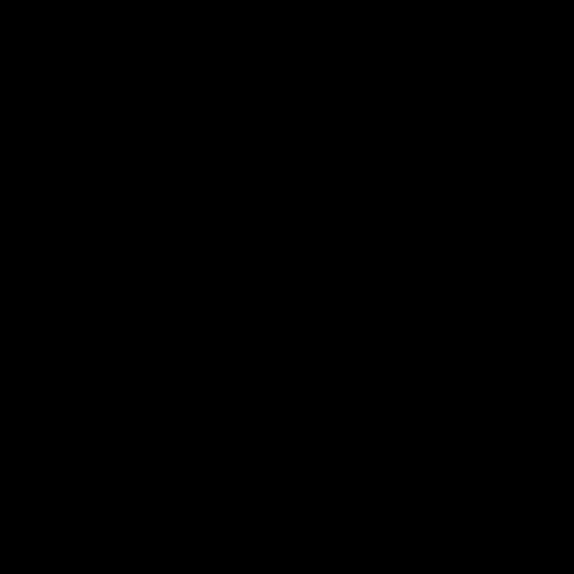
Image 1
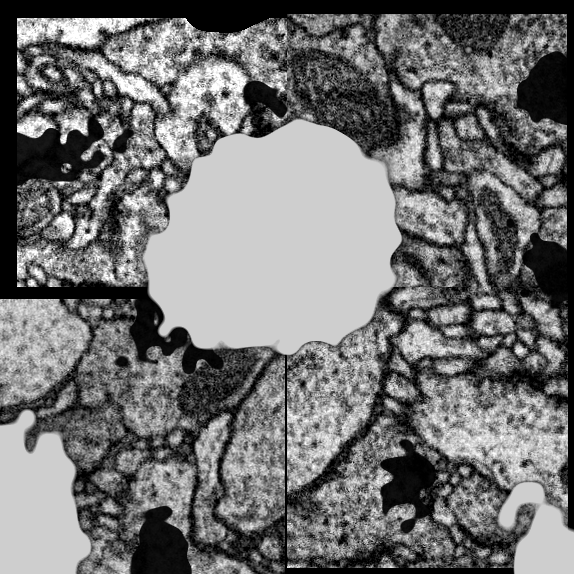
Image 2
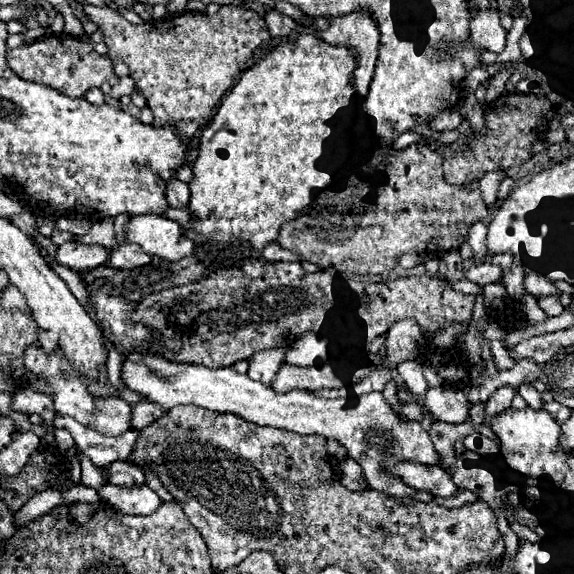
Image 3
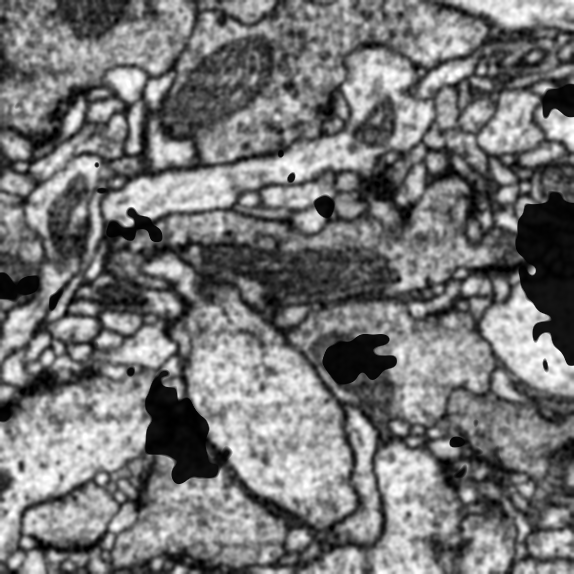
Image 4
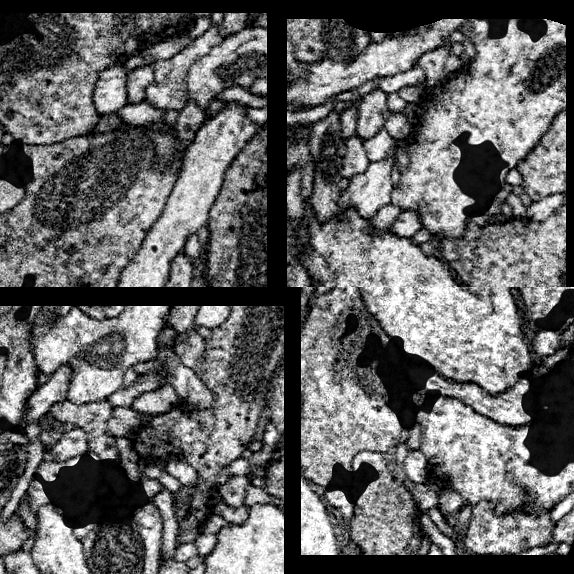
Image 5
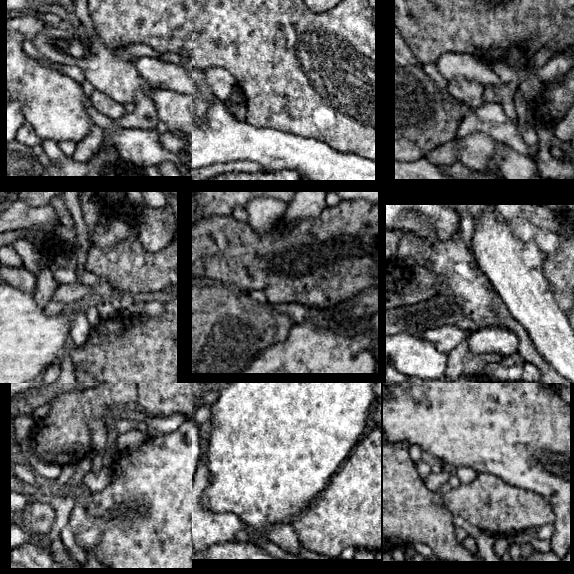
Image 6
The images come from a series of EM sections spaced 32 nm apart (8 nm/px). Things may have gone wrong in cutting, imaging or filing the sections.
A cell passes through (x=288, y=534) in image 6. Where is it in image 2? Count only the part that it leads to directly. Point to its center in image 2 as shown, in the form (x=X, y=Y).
(x=269, y=546)

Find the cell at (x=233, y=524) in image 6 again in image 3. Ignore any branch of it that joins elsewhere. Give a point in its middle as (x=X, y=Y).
(x=358, y=33)

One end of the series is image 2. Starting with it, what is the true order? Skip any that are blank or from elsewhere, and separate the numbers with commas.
2, 4, 5, 3, 6

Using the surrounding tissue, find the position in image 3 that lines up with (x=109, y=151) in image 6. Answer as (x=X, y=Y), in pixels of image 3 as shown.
(x=477, y=400)

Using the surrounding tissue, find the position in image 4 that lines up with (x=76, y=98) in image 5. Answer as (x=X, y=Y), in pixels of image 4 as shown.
(x=140, y=51)

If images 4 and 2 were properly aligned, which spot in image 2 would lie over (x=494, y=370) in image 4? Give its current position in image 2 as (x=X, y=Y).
(x=76, y=381)

